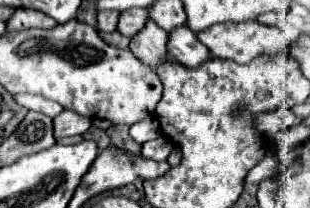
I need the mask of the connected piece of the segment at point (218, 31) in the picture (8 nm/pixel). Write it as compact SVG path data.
M258 21L220 23L220 25L214 25L214 27L206 29L204 33L198 33L196 37L208 47L208 51L212 51L214 57L232 59L236 63L248 63L260 53L286 53L288 55L288 45L290 45L290 41L282 35L282 31L278 27L260 25Z

